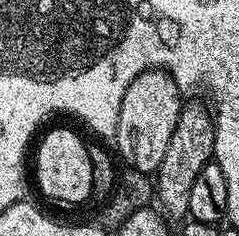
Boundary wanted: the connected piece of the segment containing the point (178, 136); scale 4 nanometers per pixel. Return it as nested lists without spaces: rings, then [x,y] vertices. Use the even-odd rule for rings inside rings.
[[[193,103],[182,106],[178,115],[178,124],[171,134],[167,151],[155,172],[155,207],[165,216],[166,220],[184,220],[189,214],[191,205],[191,189],[195,185],[195,177],[199,177],[203,165],[213,159],[215,133],[213,132],[213,117],[208,106],[200,107]]]

